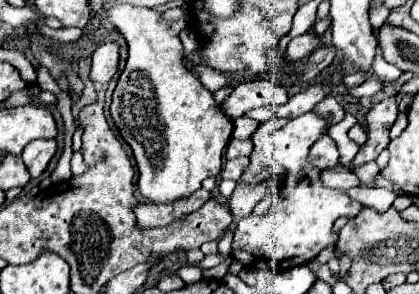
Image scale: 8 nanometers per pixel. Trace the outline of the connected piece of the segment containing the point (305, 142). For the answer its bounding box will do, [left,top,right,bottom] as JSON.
[231,111,363,269]

